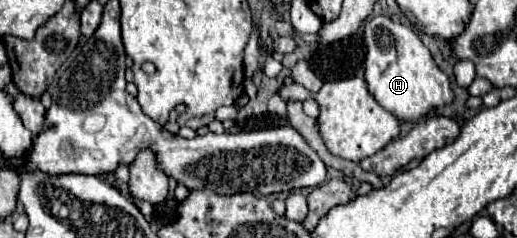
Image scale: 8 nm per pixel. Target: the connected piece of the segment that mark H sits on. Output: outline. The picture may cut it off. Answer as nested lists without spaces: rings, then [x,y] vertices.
[[[373,16],[365,22],[365,44],[367,90],[397,120],[419,122],[437,108],[453,102],[455,94],[449,76],[435,64],[433,56],[411,28],[397,24],[387,16]]]

